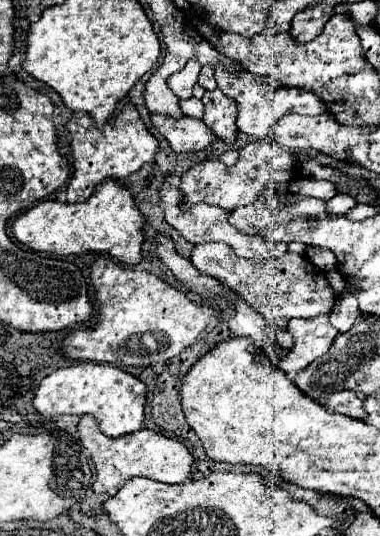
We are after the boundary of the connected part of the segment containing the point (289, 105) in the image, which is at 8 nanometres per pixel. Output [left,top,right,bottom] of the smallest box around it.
[216,67,326,137]

